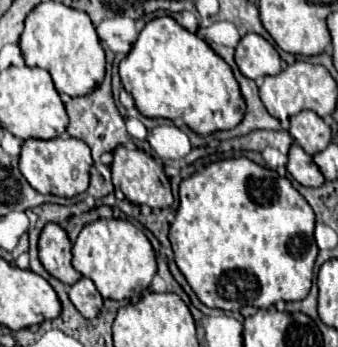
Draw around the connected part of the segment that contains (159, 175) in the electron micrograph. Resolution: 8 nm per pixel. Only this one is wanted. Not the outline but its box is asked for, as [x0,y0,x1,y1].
[110,146,174,208]

